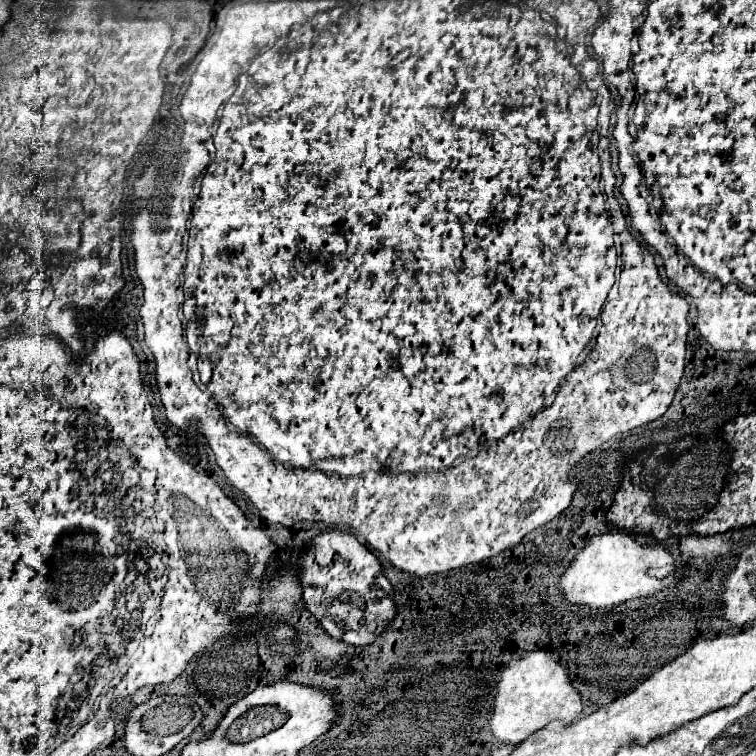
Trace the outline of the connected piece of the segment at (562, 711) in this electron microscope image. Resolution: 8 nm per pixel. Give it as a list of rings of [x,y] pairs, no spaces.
[[[546,651],[518,653],[508,665],[498,669],[500,681],[490,729],[502,743],[518,745],[538,729],[546,727],[550,721],[564,719],[566,723],[572,723],[582,713],[582,697],[572,687],[572,679],[562,675],[562,671],[566,669]]]

